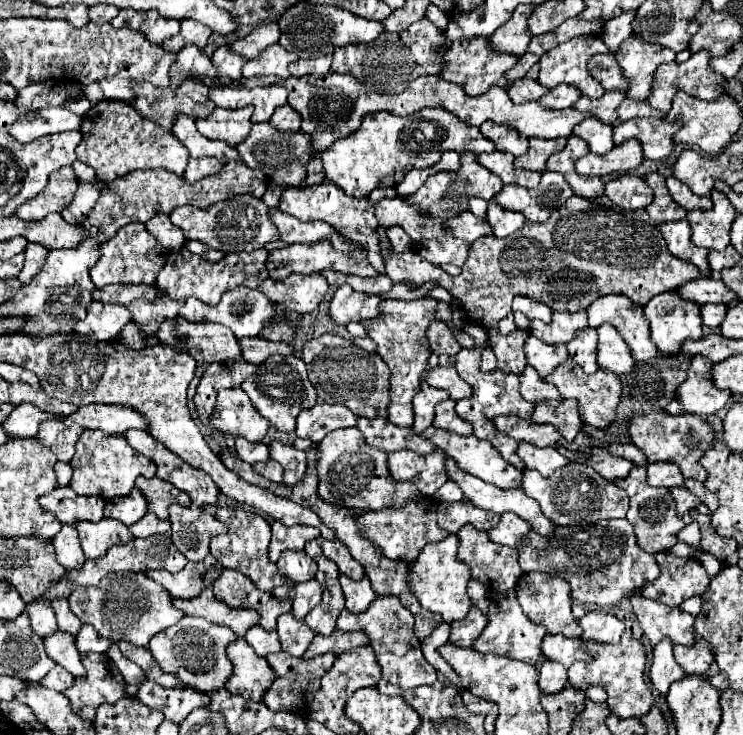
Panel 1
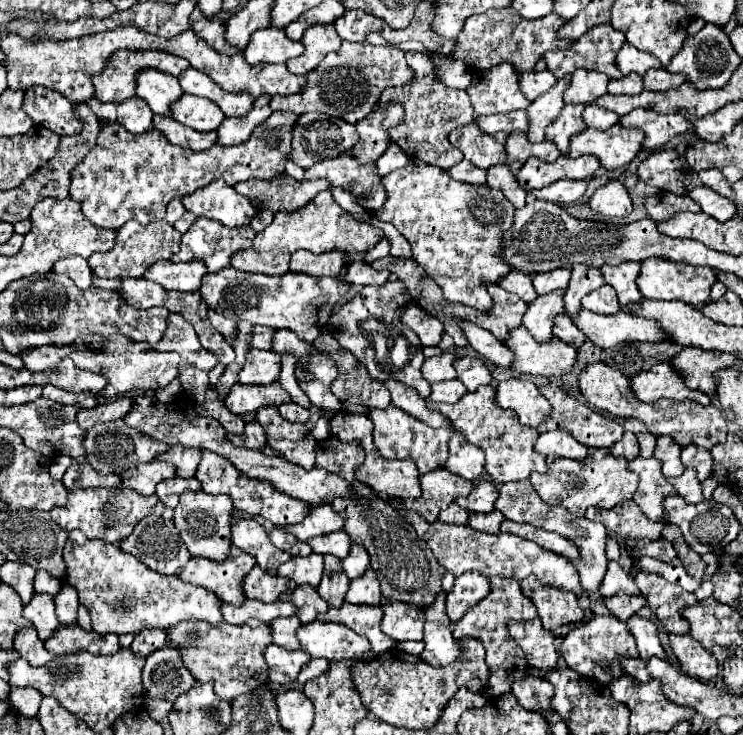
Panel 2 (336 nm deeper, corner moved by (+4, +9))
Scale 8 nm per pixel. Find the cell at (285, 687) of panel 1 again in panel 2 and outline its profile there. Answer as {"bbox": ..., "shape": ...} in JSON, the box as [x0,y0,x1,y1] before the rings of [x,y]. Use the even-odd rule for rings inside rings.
{"bbox":[296,621,370,661],"shape":[[[312,621],[302,625],[296,637],[302,651],[310,653],[312,659],[324,657],[328,661],[344,661],[366,657],[370,653],[370,643],[362,635],[338,623]]]}

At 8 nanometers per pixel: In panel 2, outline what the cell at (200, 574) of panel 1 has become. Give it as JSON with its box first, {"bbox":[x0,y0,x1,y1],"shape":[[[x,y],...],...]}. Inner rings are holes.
{"bbox":[178,547,256,605],"shape":[[[232,547],[226,561],[214,561],[206,557],[190,557],[186,567],[178,577],[186,583],[210,589],[218,599],[230,605],[242,605],[246,601],[242,591],[242,581],[248,571],[256,565],[254,557],[242,549]]]}

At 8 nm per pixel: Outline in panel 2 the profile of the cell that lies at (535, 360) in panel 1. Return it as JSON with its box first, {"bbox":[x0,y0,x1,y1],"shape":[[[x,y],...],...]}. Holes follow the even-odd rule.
{"bbox":[522,291,564,341],"shape":[[[554,291],[554,293],[548,293],[548,295],[532,301],[524,319],[522,319],[522,325],[530,331],[530,335],[536,341],[550,341],[552,339],[554,317],[564,309],[562,295],[558,295],[558,293],[564,293],[564,291]]]}

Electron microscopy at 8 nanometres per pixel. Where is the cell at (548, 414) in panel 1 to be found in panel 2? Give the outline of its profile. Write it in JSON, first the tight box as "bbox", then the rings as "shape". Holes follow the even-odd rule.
{"bbox":[496,379,552,427],"shape":[[[508,379],[496,385],[496,403],[504,409],[516,411],[518,419],[526,427],[538,427],[544,423],[552,409],[540,389],[532,381]]]}

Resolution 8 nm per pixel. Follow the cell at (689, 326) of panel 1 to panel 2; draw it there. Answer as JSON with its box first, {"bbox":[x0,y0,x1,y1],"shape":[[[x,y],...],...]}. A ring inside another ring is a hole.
{"bbox":[636,257,716,307],"shape":[[[650,257],[642,261],[642,269],[636,283],[644,299],[662,299],[662,301],[678,299],[692,307],[702,307],[704,303],[710,301],[710,287],[716,283],[716,275],[708,267],[692,267],[684,263],[672,263],[660,257]]]}

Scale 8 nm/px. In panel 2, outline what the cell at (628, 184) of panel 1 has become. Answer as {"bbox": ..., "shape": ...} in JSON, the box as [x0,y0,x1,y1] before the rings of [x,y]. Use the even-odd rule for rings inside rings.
{"bbox":[588,181,634,217],"shape":[[[610,181],[598,187],[588,203],[596,213],[602,213],[608,217],[626,217],[634,209],[632,197],[620,181]]]}

